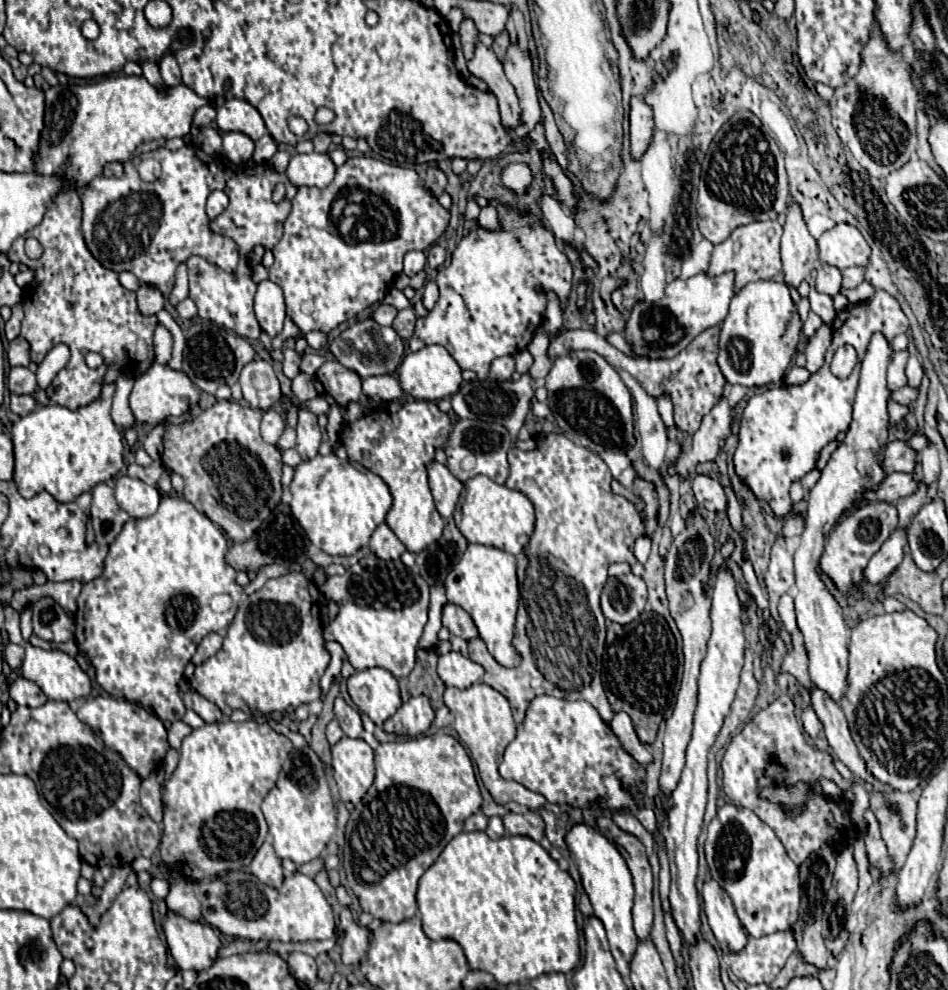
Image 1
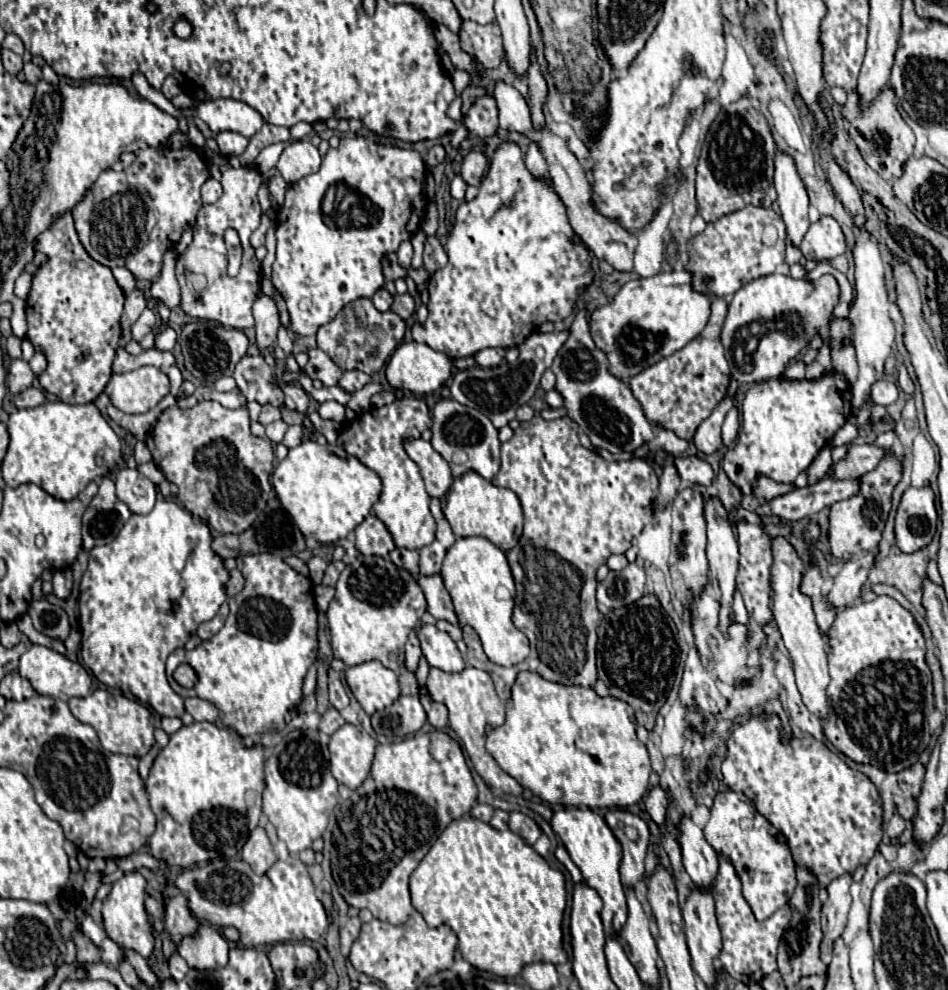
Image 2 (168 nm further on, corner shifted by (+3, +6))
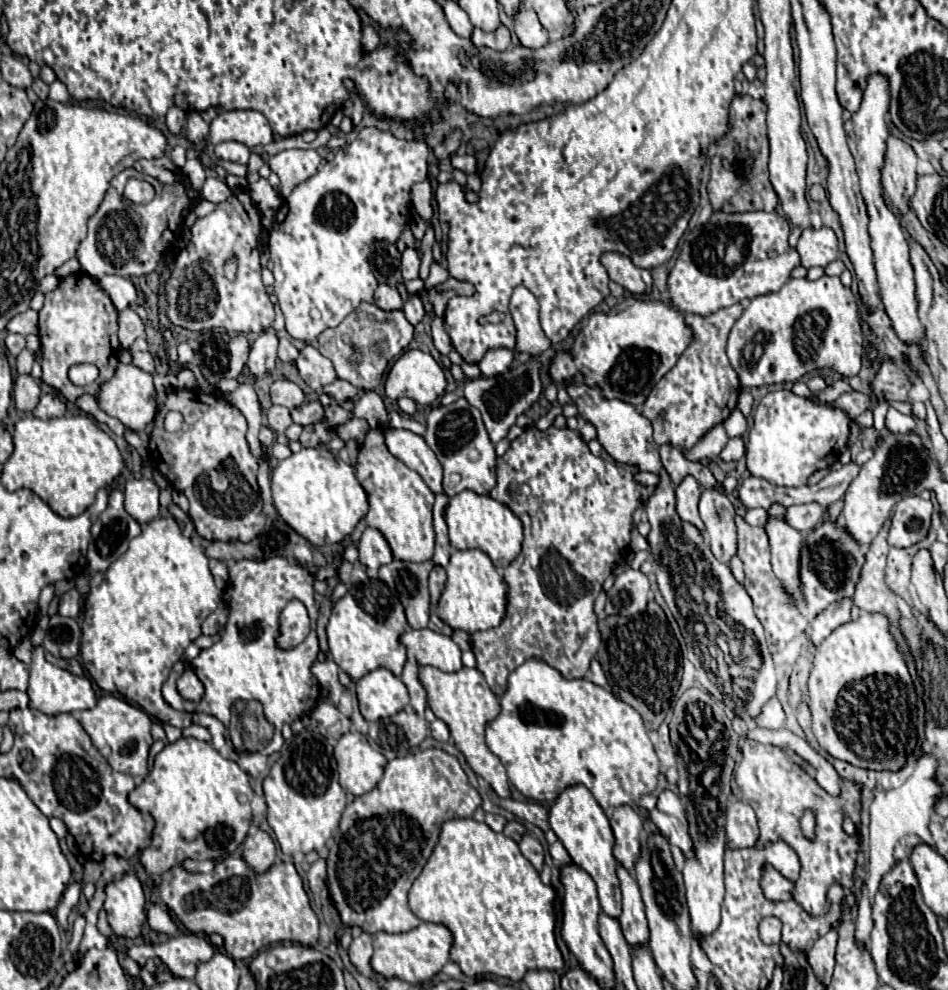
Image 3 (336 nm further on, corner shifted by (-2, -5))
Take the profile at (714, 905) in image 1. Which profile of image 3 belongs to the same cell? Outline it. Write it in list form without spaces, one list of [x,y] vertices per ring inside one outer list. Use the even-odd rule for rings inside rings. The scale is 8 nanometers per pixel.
[[[664,790],[658,796],[658,806],[650,812],[650,818],[658,826],[660,834],[666,836],[668,842],[674,842],[686,858],[694,856],[694,844],[688,834],[686,810],[674,792]]]

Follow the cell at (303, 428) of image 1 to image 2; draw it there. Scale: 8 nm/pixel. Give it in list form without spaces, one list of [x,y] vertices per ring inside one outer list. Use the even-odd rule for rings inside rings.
[[[281,383],[283,385],[283,395],[285,395],[285,405],[287,409],[291,411],[299,411],[299,413],[307,413],[309,409],[309,395],[297,387],[297,385],[287,385],[287,383]]]

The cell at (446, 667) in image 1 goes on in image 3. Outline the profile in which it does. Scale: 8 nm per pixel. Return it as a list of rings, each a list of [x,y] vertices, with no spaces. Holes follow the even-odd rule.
[[[430,628],[408,630],[402,634],[402,644],[422,666],[434,666],[442,672],[458,672],[462,668],[460,648],[450,636],[438,634]]]

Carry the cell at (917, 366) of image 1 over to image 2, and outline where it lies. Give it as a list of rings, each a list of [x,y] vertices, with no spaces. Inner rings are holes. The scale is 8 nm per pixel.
[[[901,365],[901,367],[899,367],[899,387],[901,387],[901,391],[903,391],[903,393],[913,395],[915,385],[913,385],[913,381],[911,381],[911,379],[909,379],[909,375],[907,375],[905,365]]]

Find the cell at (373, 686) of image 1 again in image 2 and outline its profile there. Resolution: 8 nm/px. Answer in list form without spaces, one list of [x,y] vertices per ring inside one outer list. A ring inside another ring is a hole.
[[[367,661],[345,671],[345,681],[367,715],[389,707],[399,697],[397,675],[379,661]]]

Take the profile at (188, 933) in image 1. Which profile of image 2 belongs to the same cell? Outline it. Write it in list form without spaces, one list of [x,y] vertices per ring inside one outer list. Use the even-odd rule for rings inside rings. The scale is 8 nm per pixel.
[[[201,925],[197,937],[185,937],[179,945],[179,955],[193,969],[225,967],[227,951],[227,941],[211,925]]]

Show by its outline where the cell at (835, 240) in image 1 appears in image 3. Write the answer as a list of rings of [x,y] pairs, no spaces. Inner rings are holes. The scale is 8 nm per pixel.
[[[822,226],[820,230],[810,228],[802,232],[796,250],[800,254],[804,268],[812,268],[812,266],[824,268],[838,258],[838,238],[834,230],[828,226]]]

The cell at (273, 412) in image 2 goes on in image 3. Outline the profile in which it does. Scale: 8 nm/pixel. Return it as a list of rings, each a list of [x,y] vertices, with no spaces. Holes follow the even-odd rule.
[[[272,406],[266,412],[266,420],[268,420],[268,428],[274,430],[274,432],[284,432],[292,424],[290,410],[284,408],[284,406]]]

